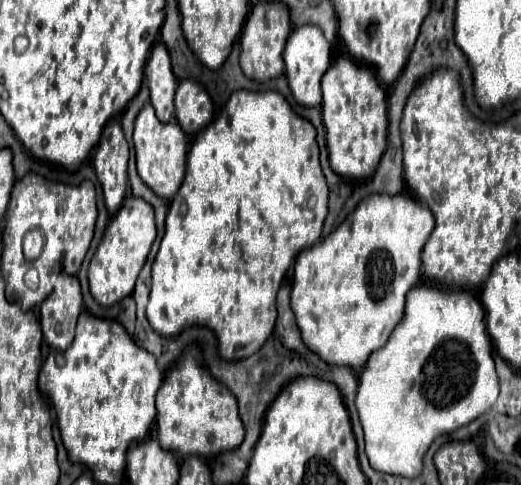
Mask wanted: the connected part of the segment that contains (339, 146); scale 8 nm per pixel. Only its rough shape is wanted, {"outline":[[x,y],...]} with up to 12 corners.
{"outline":[[338,56],[324,74],[332,170],[370,178],[388,134],[370,68]]}

